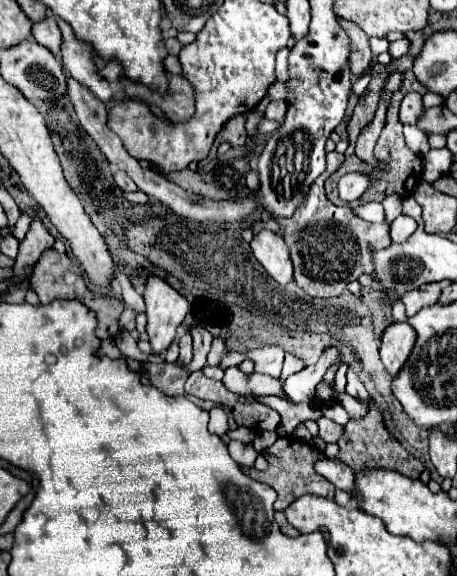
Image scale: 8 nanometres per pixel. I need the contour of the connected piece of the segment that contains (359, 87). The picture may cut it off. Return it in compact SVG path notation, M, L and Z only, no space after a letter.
M374 58L373 62L371 64L371 69L370 69L369 73L366 73L364 75L360 76L359 78L357 78L357 80L354 81L354 83L352 85L352 91L358 97L360 97L361 94L363 94L363 92L365 92L365 90L367 89L367 86L371 80L370 72L372 71L372 68L375 66L376 63L377 63L376 58Z

